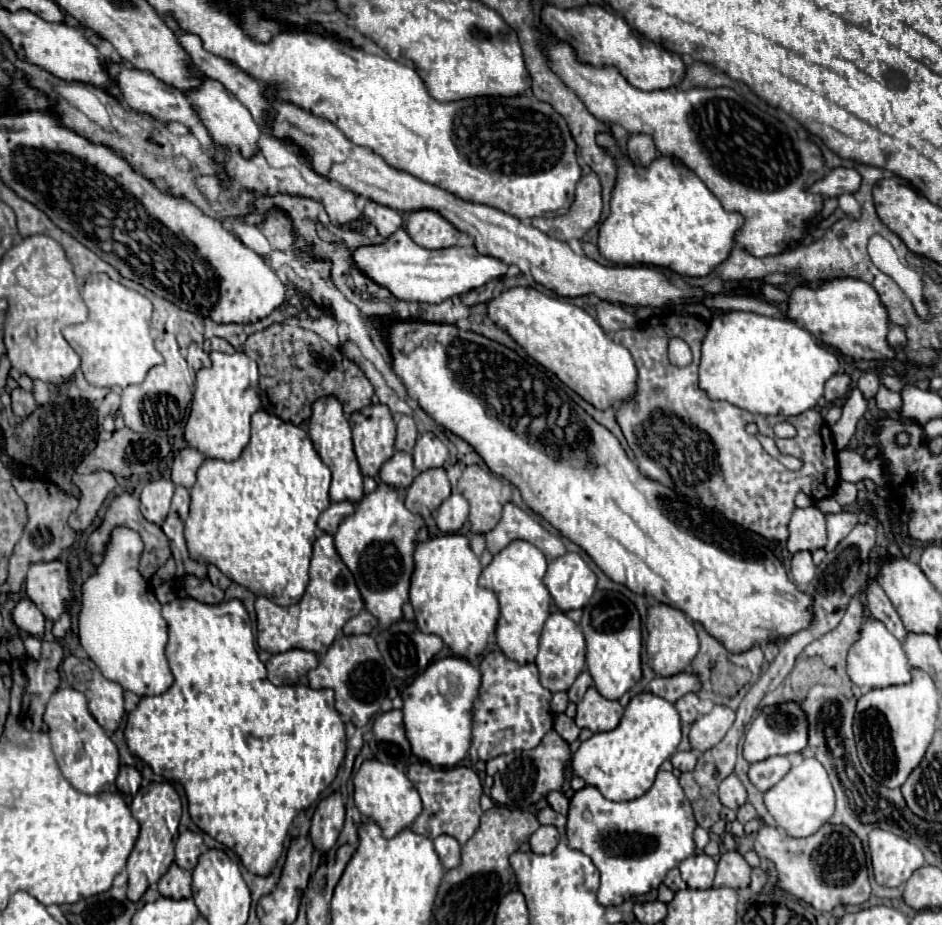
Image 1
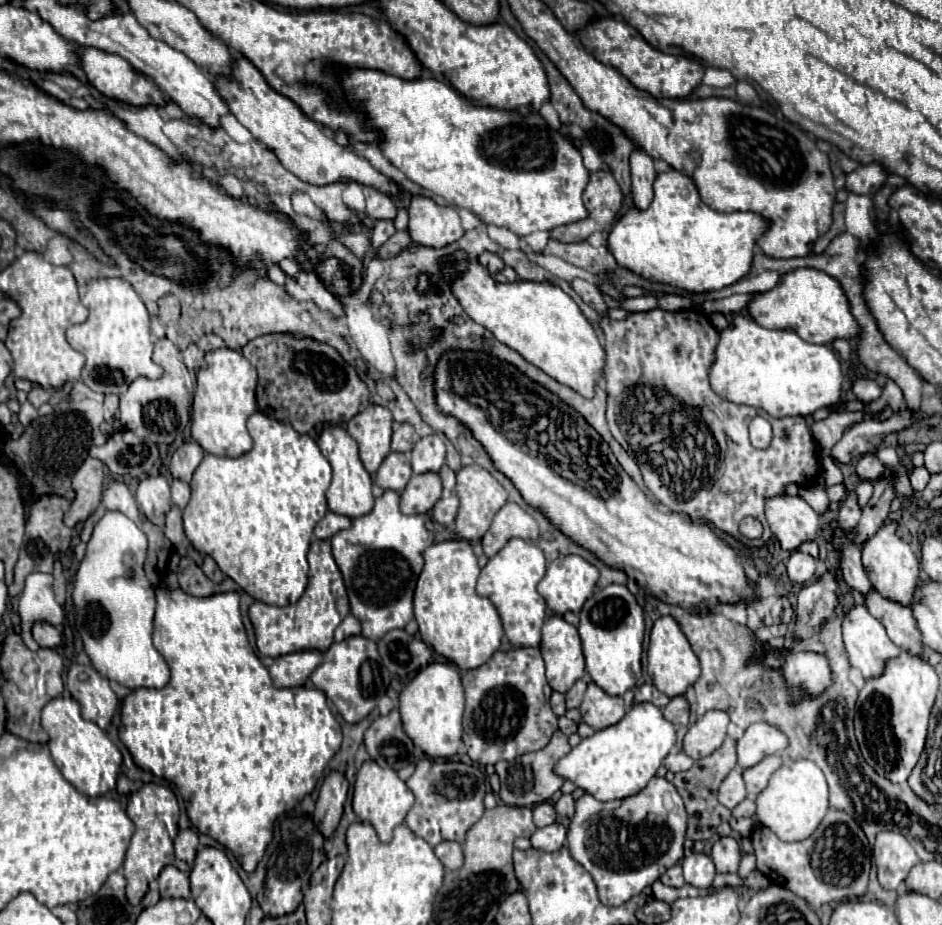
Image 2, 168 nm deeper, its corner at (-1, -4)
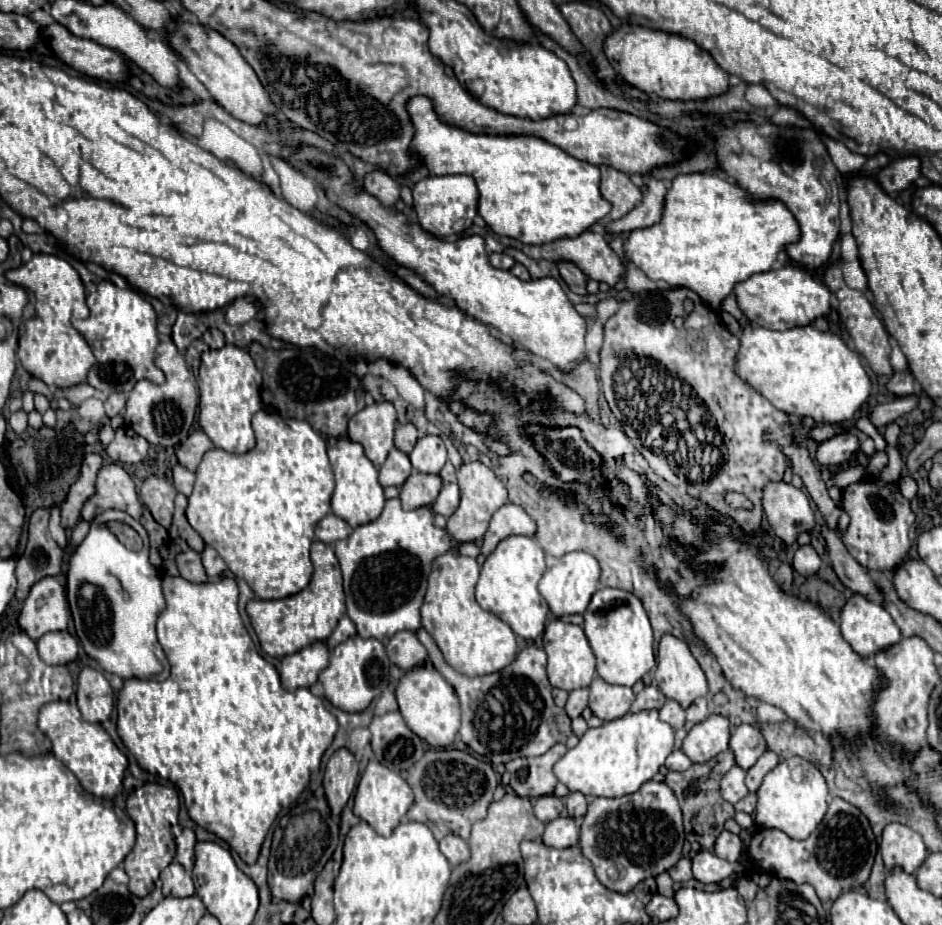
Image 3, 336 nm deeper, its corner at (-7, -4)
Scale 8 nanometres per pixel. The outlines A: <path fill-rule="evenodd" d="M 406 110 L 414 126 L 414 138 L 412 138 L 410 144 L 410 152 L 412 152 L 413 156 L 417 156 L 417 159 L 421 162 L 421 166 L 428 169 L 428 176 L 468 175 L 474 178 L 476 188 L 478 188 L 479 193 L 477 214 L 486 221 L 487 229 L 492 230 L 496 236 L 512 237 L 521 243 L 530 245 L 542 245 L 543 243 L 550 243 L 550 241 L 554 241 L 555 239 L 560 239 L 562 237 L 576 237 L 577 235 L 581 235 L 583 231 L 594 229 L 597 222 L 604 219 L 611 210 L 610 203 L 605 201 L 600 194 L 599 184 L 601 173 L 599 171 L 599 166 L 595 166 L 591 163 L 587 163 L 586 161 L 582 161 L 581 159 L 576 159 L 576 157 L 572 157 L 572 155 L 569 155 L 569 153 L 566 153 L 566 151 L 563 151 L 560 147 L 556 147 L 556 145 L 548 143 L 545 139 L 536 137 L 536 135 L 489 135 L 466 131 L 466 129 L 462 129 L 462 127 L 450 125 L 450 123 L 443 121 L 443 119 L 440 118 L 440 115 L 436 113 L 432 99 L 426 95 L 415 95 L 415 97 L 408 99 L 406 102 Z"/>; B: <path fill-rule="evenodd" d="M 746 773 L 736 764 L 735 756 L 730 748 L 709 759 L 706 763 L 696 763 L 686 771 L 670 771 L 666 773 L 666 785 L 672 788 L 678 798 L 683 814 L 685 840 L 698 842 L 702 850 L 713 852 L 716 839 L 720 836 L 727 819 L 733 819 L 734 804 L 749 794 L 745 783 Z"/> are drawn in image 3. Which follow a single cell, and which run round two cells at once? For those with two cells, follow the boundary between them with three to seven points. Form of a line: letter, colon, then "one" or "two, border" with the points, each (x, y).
A: one
B: two, border (735, 763), (723, 775), (719, 783), (720, 794), (733, 806)

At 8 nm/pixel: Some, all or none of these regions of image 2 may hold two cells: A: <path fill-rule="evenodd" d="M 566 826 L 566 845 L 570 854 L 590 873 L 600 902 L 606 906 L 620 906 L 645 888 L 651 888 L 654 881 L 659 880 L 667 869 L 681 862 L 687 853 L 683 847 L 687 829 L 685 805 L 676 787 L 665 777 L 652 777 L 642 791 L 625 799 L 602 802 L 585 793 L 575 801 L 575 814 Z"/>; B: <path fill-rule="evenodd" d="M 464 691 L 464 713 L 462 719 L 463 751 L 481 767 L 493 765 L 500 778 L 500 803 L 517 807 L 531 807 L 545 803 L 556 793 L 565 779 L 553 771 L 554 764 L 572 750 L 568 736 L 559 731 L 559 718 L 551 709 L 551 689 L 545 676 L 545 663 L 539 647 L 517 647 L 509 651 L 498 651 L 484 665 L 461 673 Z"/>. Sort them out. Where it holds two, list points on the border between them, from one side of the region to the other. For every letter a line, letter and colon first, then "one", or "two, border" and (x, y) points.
A: one
B: two, border (558, 731), (538, 750), (517, 756), (511, 760), (499, 760), (494, 765)

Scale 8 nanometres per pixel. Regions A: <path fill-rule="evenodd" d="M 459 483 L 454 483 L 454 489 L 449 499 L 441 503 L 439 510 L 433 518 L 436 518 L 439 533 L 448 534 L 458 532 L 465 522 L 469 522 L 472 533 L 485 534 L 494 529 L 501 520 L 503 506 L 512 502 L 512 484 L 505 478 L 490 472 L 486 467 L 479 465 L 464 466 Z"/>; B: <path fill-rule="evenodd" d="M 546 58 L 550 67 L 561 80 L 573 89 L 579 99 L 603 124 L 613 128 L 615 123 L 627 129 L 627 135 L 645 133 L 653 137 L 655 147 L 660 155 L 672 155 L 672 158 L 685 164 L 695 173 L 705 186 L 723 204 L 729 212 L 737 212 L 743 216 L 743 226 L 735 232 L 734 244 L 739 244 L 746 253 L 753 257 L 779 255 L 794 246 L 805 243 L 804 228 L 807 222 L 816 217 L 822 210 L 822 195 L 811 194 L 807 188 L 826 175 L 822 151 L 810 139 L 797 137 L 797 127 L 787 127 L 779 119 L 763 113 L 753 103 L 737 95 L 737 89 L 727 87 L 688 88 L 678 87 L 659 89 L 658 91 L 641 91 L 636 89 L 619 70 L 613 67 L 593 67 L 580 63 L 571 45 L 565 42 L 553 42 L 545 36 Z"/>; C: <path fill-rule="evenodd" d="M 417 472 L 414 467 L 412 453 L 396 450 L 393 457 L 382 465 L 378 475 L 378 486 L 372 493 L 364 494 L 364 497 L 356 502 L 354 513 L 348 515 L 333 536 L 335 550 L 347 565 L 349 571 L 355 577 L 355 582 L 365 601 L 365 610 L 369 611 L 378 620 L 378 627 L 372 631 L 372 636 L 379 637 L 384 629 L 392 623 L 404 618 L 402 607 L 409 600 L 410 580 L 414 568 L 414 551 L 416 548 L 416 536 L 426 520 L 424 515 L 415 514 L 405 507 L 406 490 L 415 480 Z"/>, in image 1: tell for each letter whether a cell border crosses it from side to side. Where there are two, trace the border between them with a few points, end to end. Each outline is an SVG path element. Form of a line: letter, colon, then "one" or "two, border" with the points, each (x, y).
A: two, border (454, 490), (468, 502), (468, 520)
B: one
C: two, border (378, 481), (392, 485), (406, 489)

